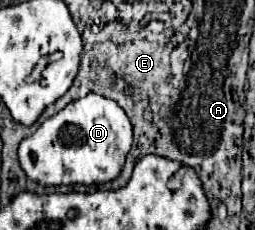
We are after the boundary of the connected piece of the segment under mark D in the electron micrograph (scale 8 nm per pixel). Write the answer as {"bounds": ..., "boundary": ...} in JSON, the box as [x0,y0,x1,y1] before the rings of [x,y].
{"bounds":[19,94,133,186],"boundary":[[[99,94],[69,102],[61,112],[47,118],[19,144],[19,162],[27,178],[41,186],[97,186],[115,180],[131,150],[133,126],[125,110]]]}

